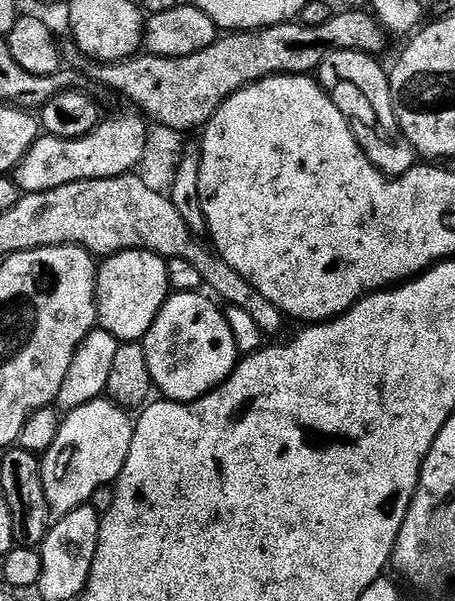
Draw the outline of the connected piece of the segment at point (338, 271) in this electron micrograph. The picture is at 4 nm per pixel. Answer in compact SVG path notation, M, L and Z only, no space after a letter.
M282 74L275 78L263 78L252 86L242 88L216 109L216 114L203 127L204 143L198 146L200 153L200 202L207 226L207 237L212 237L211 245L226 264L249 282L270 304L274 304L281 314L289 319L297 318L300 324L315 324L338 318L355 306L365 294L371 294L372 282L364 282L364 262L372 258L372 242L368 242L368 202L376 202L376 194L386 189L389 179L373 170L371 162L364 157L364 150L356 141L352 127L345 114L332 103L332 95L315 82L315 77L298 74Z

